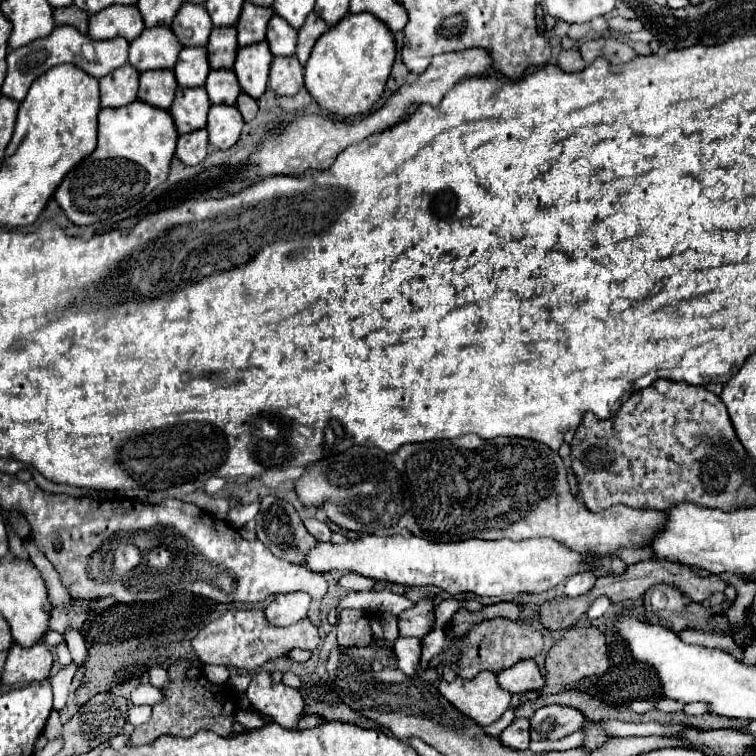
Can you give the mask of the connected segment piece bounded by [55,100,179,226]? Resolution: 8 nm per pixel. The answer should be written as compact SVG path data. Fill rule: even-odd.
M141 100L121 108L103 108L99 112L99 144L95 152L65 176L55 200L67 218L79 226L123 212L167 180L177 138L177 128L167 110L157 110Z

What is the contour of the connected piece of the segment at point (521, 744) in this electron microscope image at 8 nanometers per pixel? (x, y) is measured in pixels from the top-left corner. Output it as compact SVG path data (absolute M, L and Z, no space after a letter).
M519 718L513 720L501 734L499 740L503 742L503 746L513 748L513 750L527 750L529 748L529 720Z

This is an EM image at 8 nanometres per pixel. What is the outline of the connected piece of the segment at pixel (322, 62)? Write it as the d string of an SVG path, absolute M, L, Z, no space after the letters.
M347 14L315 42L305 66L305 88L321 108L339 118L367 114L381 98L393 62L395 40L391 30L373 14Z

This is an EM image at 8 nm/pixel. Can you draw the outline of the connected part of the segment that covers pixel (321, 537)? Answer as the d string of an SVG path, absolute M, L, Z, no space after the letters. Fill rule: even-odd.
M307 518L307 520L305 520L305 528L307 528L319 542L329 542L329 538L331 538L329 526L327 526L325 522L317 520L317 518Z

